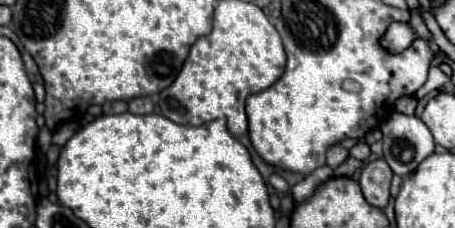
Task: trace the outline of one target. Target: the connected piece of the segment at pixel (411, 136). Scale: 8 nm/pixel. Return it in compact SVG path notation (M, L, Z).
M400 112L382 120L380 130L384 134L384 160L398 176L408 176L416 166L434 152L434 138L428 126L416 118Z

